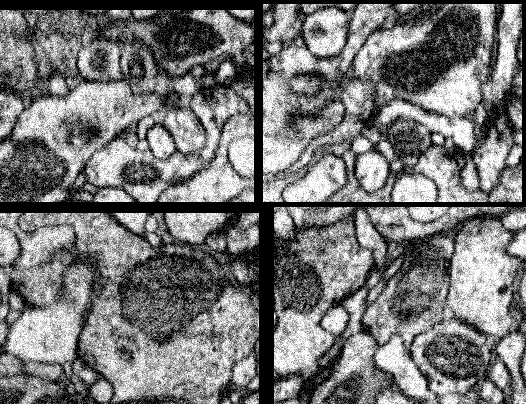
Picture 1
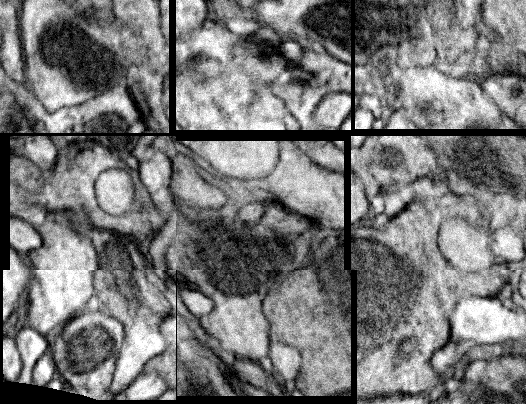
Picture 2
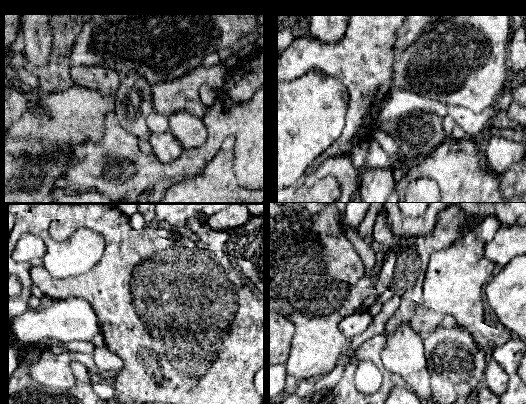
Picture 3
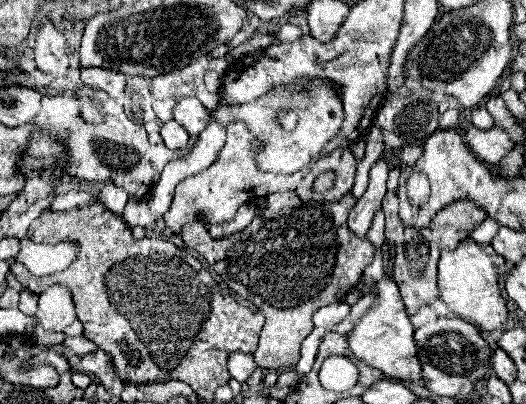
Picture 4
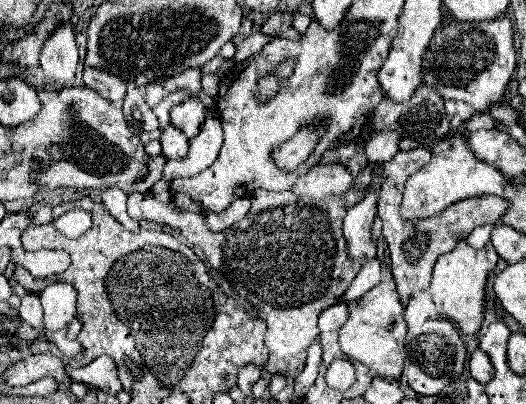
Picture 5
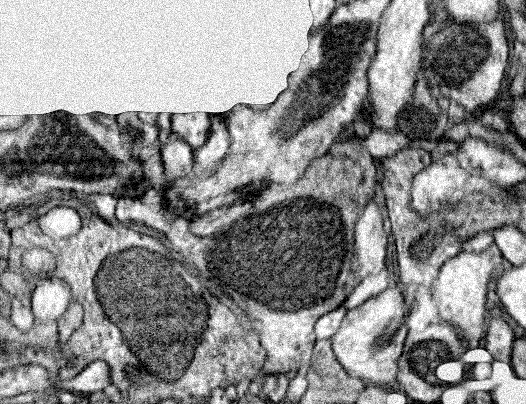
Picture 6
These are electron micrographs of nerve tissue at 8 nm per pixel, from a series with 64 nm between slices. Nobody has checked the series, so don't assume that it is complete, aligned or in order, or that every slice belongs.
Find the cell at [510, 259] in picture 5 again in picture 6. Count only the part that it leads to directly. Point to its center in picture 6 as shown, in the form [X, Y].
[516, 245]

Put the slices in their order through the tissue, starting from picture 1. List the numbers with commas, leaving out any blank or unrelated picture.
1, 2, 3, 4, 5, 6

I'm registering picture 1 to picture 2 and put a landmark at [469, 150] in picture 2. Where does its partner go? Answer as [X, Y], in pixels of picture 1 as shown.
[40, 168]

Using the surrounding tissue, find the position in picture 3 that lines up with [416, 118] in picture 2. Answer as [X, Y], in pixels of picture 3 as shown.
[102, 135]

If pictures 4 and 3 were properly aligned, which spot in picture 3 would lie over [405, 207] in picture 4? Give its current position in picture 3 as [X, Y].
[398, 210]

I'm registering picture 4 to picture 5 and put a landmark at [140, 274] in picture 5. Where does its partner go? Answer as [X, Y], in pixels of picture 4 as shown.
[138, 277]

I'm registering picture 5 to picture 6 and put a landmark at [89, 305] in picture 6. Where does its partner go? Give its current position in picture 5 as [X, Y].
[98, 303]

